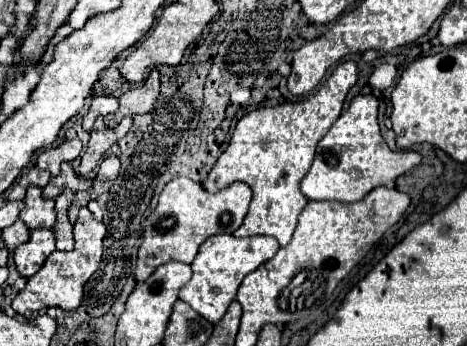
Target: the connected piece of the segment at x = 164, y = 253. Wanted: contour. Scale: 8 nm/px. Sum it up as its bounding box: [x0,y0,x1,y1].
[136,177,252,283]

